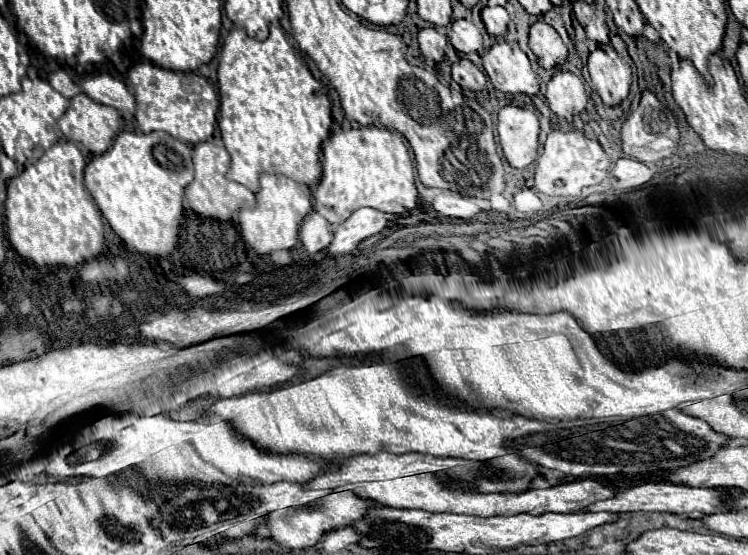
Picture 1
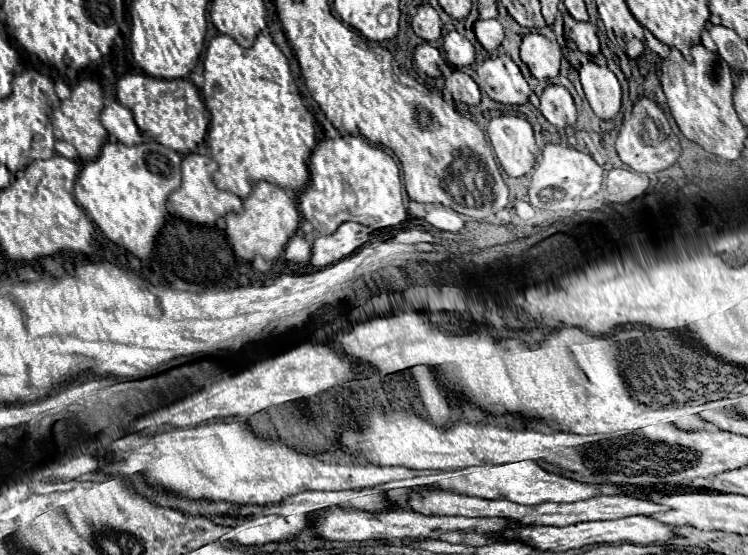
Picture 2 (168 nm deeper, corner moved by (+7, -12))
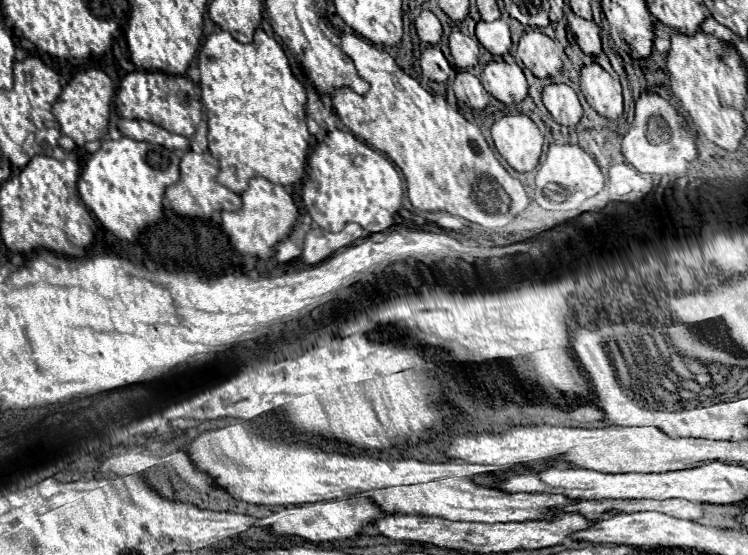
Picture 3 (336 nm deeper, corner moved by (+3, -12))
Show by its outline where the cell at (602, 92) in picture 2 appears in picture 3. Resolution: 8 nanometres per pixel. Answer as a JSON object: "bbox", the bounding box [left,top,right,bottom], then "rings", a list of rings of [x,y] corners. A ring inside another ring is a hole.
{"bbox":[580,64,622,120],"rings":[[[588,64],[580,74],[580,88],[586,102],[604,118],[616,120],[622,114],[622,86],[600,64]]]}

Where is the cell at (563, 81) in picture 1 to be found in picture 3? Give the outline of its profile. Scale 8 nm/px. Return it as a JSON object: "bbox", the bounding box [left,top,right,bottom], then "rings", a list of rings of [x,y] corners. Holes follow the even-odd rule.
{"bbox":[542,84,582,126],"rings":[[[550,84],[542,92],[542,100],[552,118],[562,126],[576,126],[582,118],[582,106],[576,92],[566,84]]]}

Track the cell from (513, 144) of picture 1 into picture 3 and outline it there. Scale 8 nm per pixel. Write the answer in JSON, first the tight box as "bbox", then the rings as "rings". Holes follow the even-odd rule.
{"bbox":[492,114,544,172],"rings":[[[506,114],[492,124],[492,140],[500,156],[516,172],[532,172],[538,166],[544,136],[524,114]]]}

